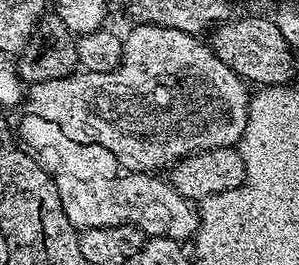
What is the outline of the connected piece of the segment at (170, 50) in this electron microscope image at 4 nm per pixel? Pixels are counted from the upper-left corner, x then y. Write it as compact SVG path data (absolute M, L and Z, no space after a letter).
M133 25L130 30L129 34L124 34L121 46L121 62L118 63L115 69L109 73L74 71L68 77L51 79L38 85L30 84L27 89L28 112L55 123L63 131L63 135L67 135L67 139L71 139L75 143L107 147L107 151L111 151L111 155L115 155L115 159L119 159L121 166L125 169L130 169L133 173L156 174L158 171L168 170L176 165L182 157L190 157L192 153L201 153L205 149L228 149L236 146L247 127L251 93L247 88L246 82L242 81L239 75L235 75L235 71L231 71L231 67L227 67L227 63L223 63L223 59L216 57L213 50L209 48L208 44L200 36L184 33L183 31L175 31L171 27L155 27L154 25Z

